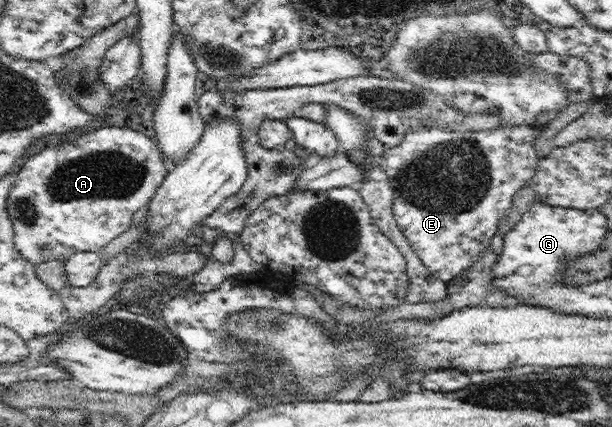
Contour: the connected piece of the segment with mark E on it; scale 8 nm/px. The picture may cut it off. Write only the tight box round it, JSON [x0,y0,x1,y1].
[378,125,542,282]

